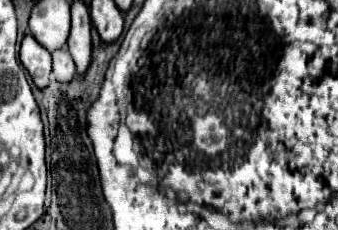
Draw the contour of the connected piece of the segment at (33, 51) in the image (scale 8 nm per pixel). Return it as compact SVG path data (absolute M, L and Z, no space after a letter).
M25 34L25 38L21 40L19 54L33 82L39 88L45 88L49 84L49 74L51 74L51 52L45 50L31 34Z

